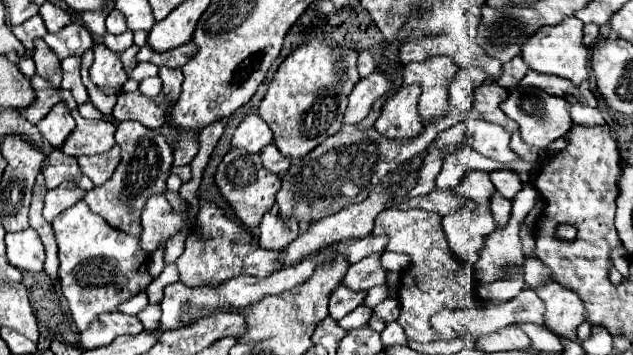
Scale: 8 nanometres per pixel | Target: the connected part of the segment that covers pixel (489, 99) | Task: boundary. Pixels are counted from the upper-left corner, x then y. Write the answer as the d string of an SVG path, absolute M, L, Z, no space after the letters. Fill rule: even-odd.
M484 83L474 91L474 107L472 107L472 111L474 111L474 117L496 123L496 125L502 125L504 129L514 133L518 129L518 123L512 121L510 117L506 117L502 113L502 109L498 107L504 97L506 97L504 87L496 85L496 83ZM492 87L498 87L498 89L494 91Z

